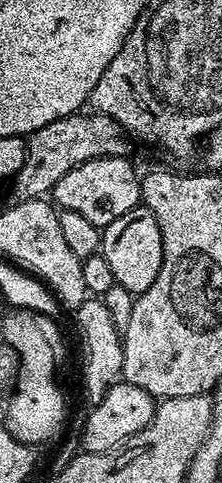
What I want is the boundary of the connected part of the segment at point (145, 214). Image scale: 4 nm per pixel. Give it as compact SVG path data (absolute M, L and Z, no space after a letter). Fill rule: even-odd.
M140 204L125 212L125 216L117 216L113 224L102 227L101 253L113 271L115 284L127 289L134 296L153 288L153 280L157 280L157 272L161 272L163 259L161 228L157 228L153 212Z

